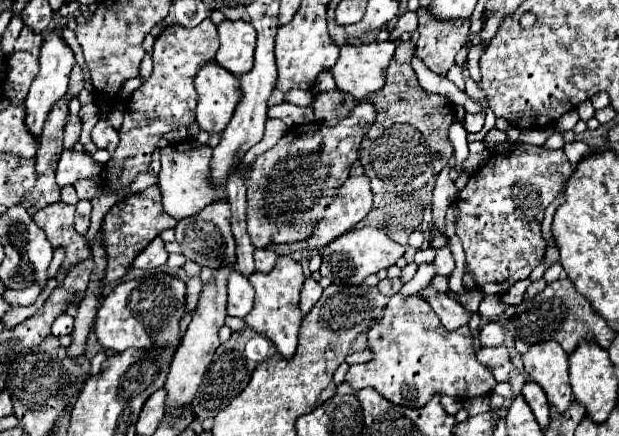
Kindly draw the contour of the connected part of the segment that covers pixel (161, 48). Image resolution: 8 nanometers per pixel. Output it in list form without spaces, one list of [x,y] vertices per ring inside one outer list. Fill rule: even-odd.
[[[211,19],[201,21],[193,29],[171,25],[157,37],[153,47],[151,77],[137,91],[133,91],[129,99],[127,111],[123,115],[123,125],[119,129],[119,145],[113,157],[105,163],[103,187],[119,191],[131,185],[141,171],[147,171],[151,163],[151,153],[157,147],[155,143],[173,127],[187,127],[195,121],[197,93],[193,87],[193,77],[205,61],[215,57],[217,49],[217,27],[211,23]]]

